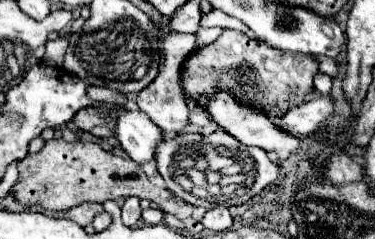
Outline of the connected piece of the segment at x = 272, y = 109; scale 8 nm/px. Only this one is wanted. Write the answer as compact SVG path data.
M224 30L216 42L190 52L180 68L182 92L188 102L192 96L204 96L204 92L220 92L220 88L224 88L224 92L232 92L236 100L242 98L244 104L264 112L270 120L278 120L290 106L306 102L304 96L314 92L312 80L316 74L316 58L278 52L238 30Z

